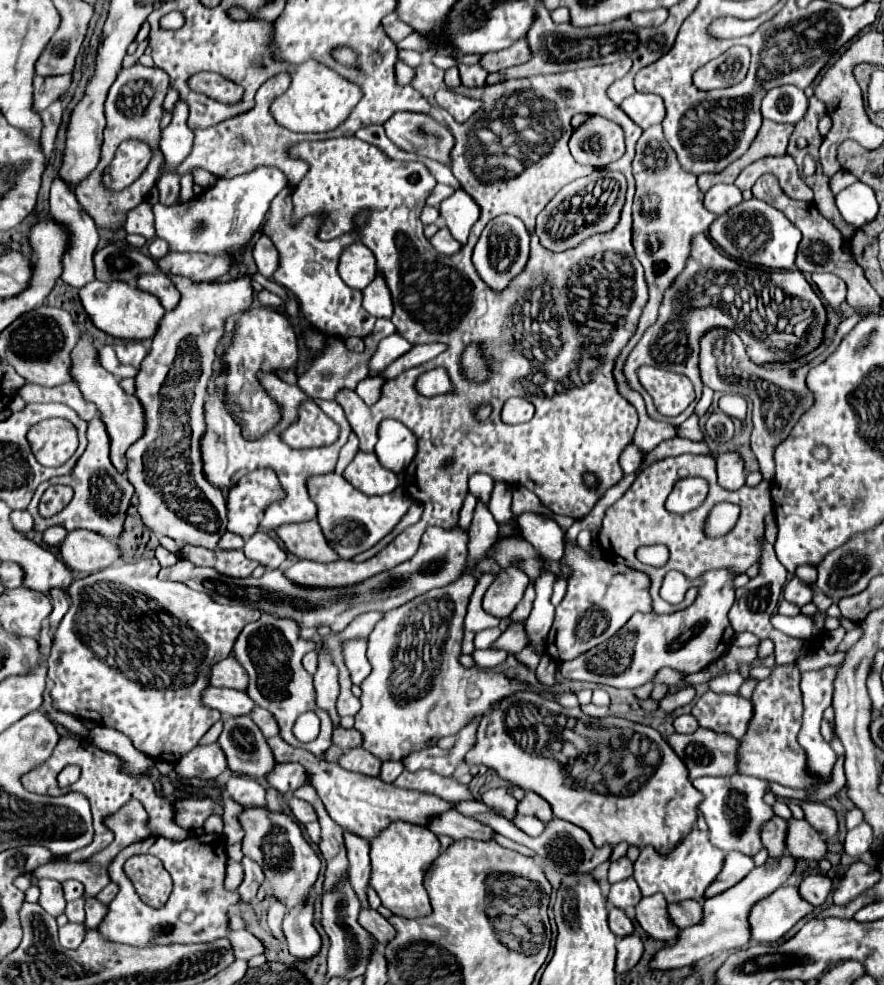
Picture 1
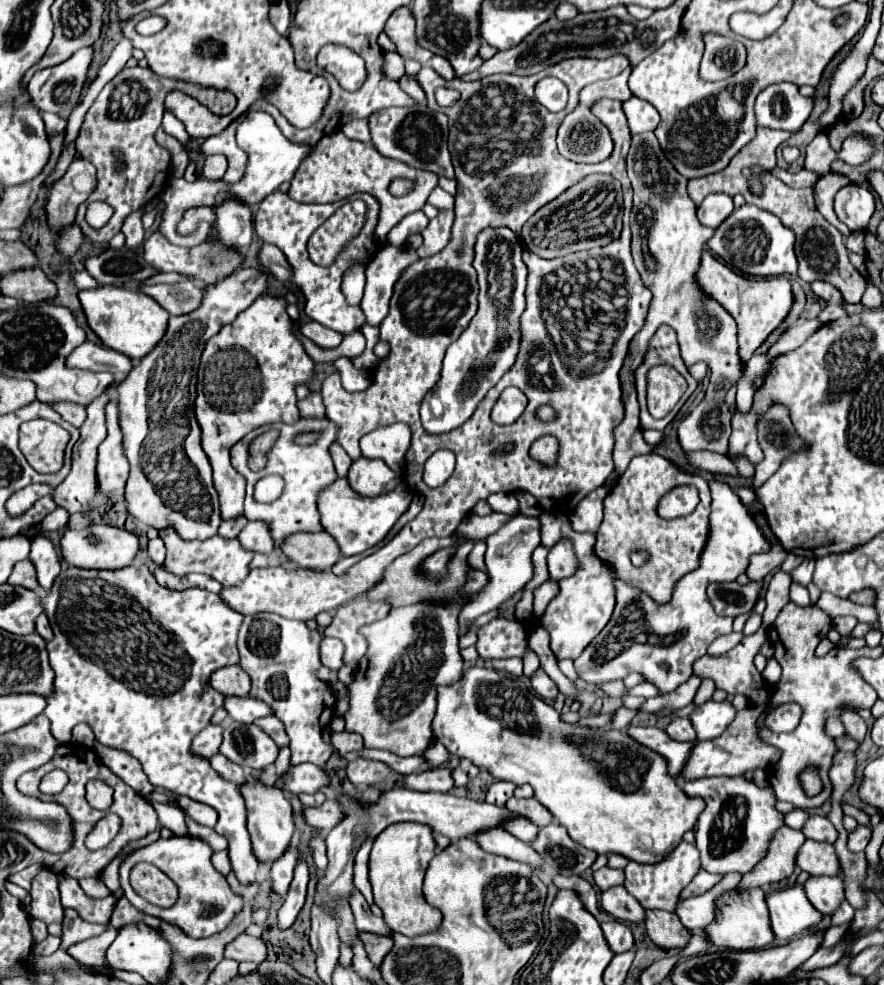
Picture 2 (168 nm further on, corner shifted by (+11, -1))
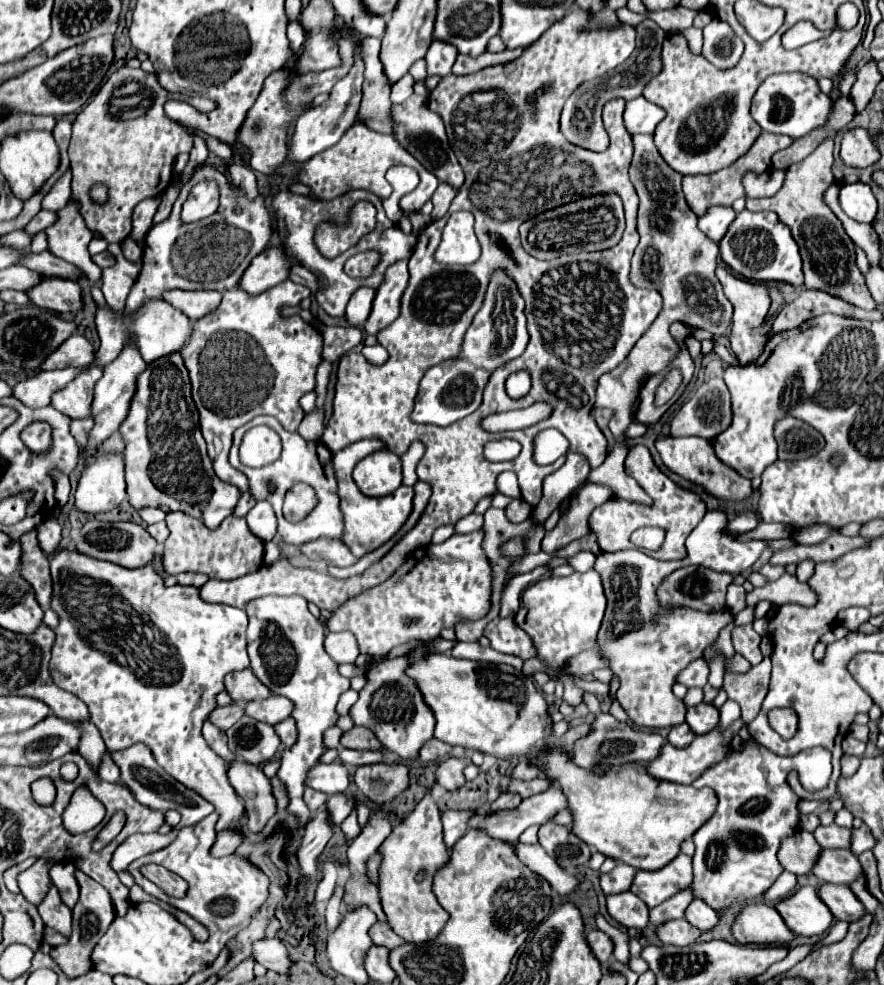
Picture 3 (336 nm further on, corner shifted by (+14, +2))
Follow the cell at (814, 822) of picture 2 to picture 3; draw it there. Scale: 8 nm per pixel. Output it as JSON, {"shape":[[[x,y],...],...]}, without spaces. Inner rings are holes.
{"shape":[[[838,824],[818,826],[814,830],[814,838],[822,848],[850,848],[850,830]]]}

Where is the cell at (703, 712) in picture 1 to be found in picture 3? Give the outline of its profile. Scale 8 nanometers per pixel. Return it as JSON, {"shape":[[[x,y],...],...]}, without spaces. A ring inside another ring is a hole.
{"shape":[[[702,702],[702,704],[698,704],[698,706],[688,708],[688,712],[686,712],[686,722],[688,722],[688,726],[692,728],[692,732],[696,732],[696,734],[706,734],[706,732],[710,732],[712,728],[718,726],[718,722],[720,722],[720,712],[718,712],[718,708],[716,708],[714,704]]]}

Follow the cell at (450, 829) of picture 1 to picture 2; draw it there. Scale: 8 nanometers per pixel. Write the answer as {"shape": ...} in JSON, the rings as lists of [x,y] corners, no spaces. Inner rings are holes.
{"shape":[[[505,829],[483,831],[475,837],[475,841],[481,845],[481,849],[485,849],[489,853],[503,855],[503,857],[509,857],[509,859],[515,859],[515,861],[521,861],[521,863],[529,863],[533,869],[543,867],[543,859],[539,859],[535,849],[529,843],[519,841],[517,837],[513,837]]]}

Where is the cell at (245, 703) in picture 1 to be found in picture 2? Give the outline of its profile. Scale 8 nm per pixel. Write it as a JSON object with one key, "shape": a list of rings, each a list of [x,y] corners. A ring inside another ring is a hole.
{"shape":[[[227,697],[225,707],[227,707],[231,719],[239,721],[239,723],[253,723],[255,719],[273,715],[273,711],[271,711],[271,707],[267,707],[267,703],[253,699],[253,697]]]}

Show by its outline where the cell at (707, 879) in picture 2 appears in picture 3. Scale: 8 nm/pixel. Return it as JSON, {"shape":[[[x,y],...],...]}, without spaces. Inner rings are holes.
{"shape":[[[684,888],[678,894],[674,894],[672,898],[668,898],[664,904],[656,906],[650,910],[650,924],[662,924],[674,918],[684,918],[684,910],[688,908],[688,904],[692,902],[692,888]]]}

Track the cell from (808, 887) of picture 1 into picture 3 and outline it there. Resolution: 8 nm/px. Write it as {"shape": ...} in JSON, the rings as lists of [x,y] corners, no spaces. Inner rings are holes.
{"shape":[[[822,884],[818,886],[820,900],[828,906],[828,910],[834,914],[836,920],[854,922],[860,916],[866,914],[862,902],[852,894],[852,890],[846,884]]]}

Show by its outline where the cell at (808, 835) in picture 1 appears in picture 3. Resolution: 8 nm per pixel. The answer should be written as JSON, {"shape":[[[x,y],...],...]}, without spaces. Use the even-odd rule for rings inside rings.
{"shape":[[[822,848],[816,864],[812,866],[812,874],[824,882],[832,884],[850,884],[862,874],[862,866],[858,858],[850,850],[842,848]]]}

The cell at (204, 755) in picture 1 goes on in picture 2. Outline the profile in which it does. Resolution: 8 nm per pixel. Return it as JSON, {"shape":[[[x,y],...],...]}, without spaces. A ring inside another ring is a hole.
{"shape":[[[209,725],[205,727],[195,739],[193,739],[193,751],[203,757],[211,757],[219,751],[221,739],[223,739],[223,725]]]}

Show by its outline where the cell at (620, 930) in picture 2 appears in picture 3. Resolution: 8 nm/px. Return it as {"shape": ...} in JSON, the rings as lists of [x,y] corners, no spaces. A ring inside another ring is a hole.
{"shape":[[[598,928],[590,930],[586,938],[588,938],[588,944],[590,944],[594,956],[600,960],[602,966],[606,966],[612,960],[612,952],[614,952],[612,938],[608,934],[604,934],[602,930],[598,930]]]}

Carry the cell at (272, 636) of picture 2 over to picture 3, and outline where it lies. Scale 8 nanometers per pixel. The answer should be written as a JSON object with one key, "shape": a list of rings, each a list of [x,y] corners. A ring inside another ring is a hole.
{"shape":[[[268,596],[252,600],[248,602],[246,614],[250,618],[246,632],[250,670],[272,694],[286,696],[294,704],[290,716],[296,720],[298,740],[282,752],[278,778],[286,786],[286,812],[294,814],[298,828],[304,830],[310,820],[310,810],[302,800],[304,772],[326,752],[322,734],[326,728],[334,726],[338,718],[336,702],[340,694],[350,688],[350,680],[338,674],[338,664],[324,652],[324,626],[308,612],[308,602],[302,596]]]}

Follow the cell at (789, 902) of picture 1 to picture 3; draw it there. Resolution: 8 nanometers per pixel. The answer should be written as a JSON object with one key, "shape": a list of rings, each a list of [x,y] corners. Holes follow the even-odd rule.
{"shape":[[[812,886],[798,888],[792,896],[780,900],[776,910],[796,936],[822,936],[834,918]]]}

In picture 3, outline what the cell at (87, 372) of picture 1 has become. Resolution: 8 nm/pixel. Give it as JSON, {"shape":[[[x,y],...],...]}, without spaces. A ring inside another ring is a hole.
{"shape":[[[106,452],[82,472],[76,490],[76,508],[106,512],[116,508],[124,498],[124,458],[120,452]]]}

